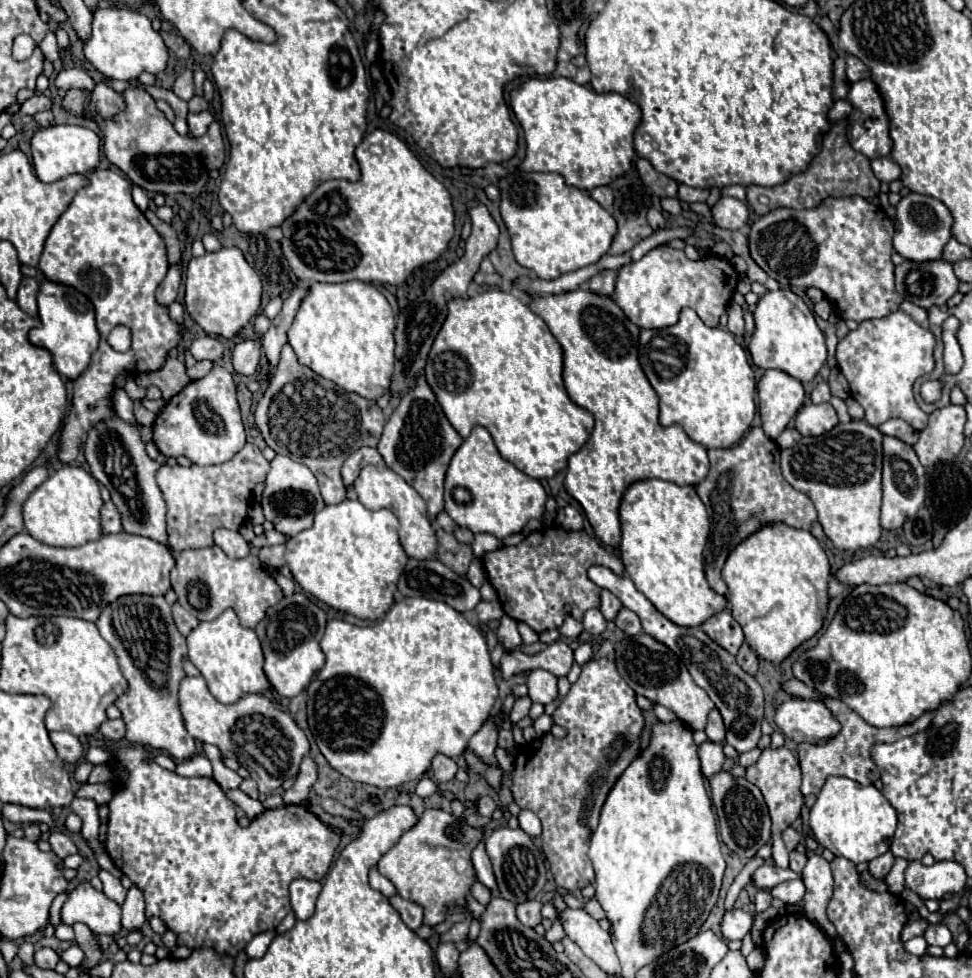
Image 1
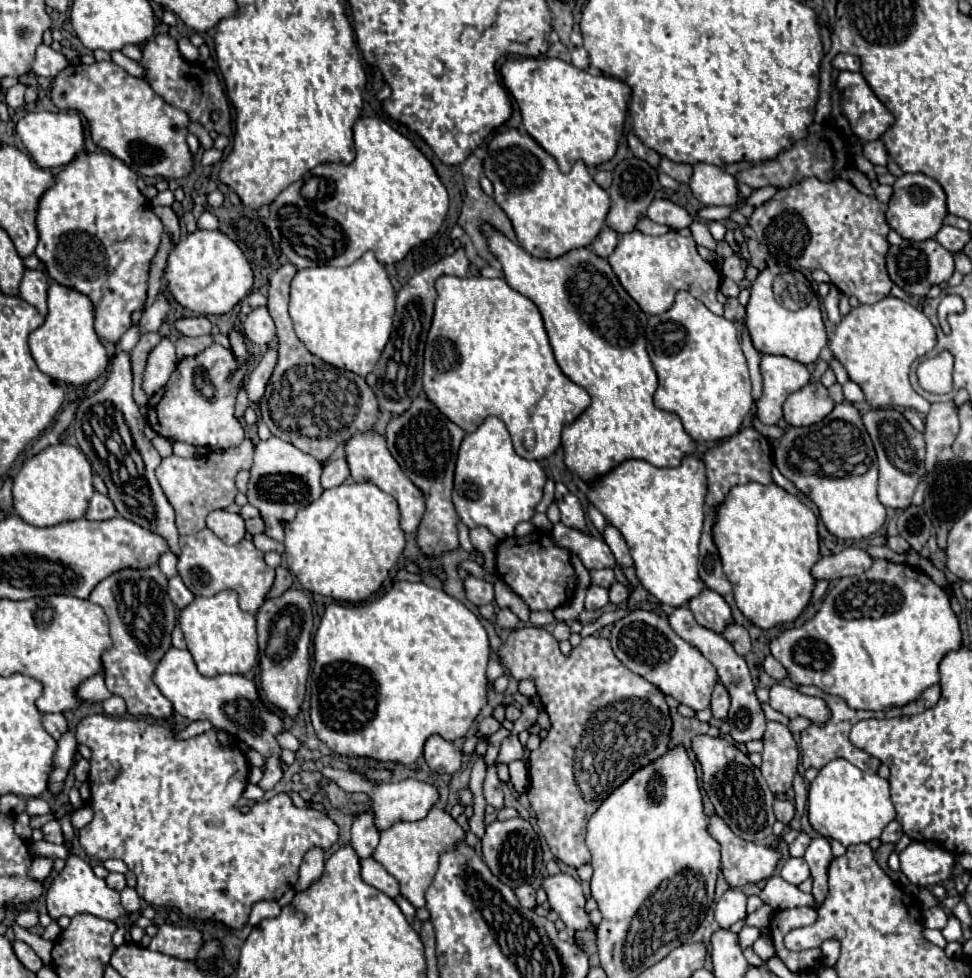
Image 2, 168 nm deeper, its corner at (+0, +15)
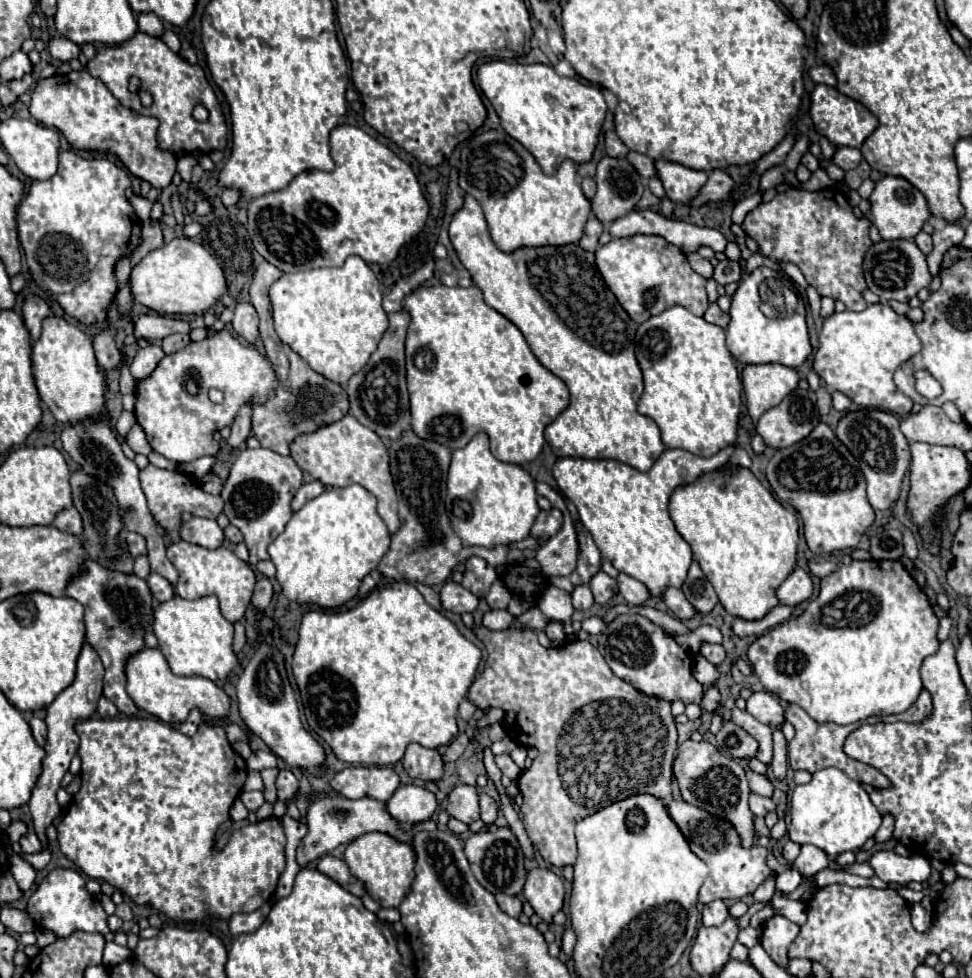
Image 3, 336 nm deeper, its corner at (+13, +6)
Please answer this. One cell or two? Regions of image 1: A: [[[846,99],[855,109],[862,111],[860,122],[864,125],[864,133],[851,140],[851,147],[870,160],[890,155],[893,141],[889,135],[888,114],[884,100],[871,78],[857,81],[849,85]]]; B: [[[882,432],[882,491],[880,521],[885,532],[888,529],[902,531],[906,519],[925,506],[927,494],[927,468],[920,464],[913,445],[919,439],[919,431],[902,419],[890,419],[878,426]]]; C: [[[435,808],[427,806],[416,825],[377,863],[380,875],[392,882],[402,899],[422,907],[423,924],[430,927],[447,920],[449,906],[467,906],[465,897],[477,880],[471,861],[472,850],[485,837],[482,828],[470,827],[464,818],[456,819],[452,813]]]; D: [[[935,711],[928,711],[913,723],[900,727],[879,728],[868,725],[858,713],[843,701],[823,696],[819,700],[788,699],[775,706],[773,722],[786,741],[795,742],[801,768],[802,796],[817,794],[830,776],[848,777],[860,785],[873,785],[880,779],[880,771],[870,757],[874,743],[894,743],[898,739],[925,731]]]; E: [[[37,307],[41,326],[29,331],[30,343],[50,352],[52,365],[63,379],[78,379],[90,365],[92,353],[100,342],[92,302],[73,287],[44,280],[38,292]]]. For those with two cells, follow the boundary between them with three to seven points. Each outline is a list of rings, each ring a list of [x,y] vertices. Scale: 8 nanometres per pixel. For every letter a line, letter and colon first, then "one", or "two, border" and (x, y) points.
A: one
B: two, border (883, 435), (890, 434), (912, 446)
C: one
D: two, border (819, 699), (838, 721), (839, 729), (833, 736), (822, 743), (803, 741), (796, 745)
E: one

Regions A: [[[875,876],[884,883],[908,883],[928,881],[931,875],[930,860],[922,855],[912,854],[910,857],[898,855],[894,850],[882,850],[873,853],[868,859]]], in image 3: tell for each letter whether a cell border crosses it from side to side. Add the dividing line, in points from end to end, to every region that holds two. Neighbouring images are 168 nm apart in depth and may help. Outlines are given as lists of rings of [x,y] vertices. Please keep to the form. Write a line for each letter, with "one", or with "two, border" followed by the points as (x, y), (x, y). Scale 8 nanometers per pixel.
A: one

